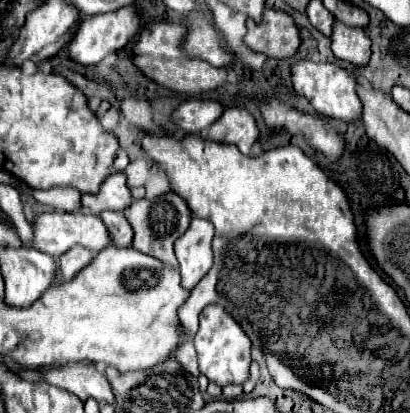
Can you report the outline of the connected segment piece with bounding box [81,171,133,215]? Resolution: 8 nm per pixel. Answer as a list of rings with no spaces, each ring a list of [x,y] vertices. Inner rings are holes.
[[[111,173],[97,195],[83,195],[83,209],[91,211],[93,215],[99,215],[101,211],[123,211],[133,203],[133,197],[127,187],[127,177],[125,173]]]

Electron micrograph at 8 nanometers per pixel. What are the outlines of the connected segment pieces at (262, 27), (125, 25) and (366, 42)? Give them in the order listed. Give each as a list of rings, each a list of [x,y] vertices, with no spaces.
[[[267,9],[259,25],[247,19],[247,35],[245,43],[257,51],[265,53],[273,59],[287,59],[293,57],[301,45],[299,29],[293,17],[285,11]]]
[[[135,5],[121,7],[113,13],[101,13],[101,15],[87,17],[85,21],[79,23],[75,41],[71,41],[69,45],[71,59],[75,59],[81,65],[95,65],[101,59],[105,59],[109,53],[123,49],[139,33],[139,19],[141,19],[141,11]]]
[[[333,21],[331,49],[337,59],[349,61],[353,65],[365,65],[371,57],[371,39],[361,27],[347,27],[341,21]]]

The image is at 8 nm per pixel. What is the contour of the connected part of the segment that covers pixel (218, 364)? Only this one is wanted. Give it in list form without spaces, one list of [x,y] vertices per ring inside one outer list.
[[[209,305],[199,315],[199,329],[195,335],[195,349],[199,359],[199,369],[209,381],[225,387],[229,383],[243,383],[249,377],[251,363],[251,341],[241,329],[241,325],[225,313],[221,305]]]

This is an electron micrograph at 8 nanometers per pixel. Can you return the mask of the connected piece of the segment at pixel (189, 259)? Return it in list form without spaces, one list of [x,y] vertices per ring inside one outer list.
[[[191,217],[191,225],[183,237],[177,239],[175,255],[181,271],[181,285],[191,290],[207,274],[213,265],[211,239],[215,235],[213,225],[207,219]]]

